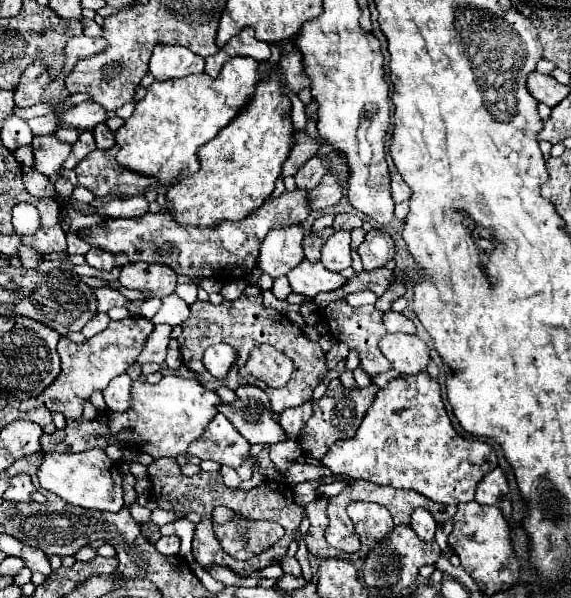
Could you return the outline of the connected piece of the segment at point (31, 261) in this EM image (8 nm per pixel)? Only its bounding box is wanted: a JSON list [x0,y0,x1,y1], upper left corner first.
[18,245,44,269]

